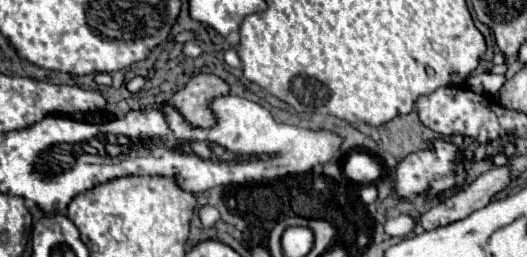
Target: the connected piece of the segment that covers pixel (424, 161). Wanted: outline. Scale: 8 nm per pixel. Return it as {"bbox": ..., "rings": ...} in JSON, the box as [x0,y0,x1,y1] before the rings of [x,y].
{"bbox":[396,139,464,197],"rings":[[[436,139],[432,149],[412,153],[400,163],[396,171],[396,193],[400,197],[412,197],[416,193],[424,193],[430,185],[430,193],[438,195],[446,189],[454,189],[462,181],[464,181],[464,165],[458,159],[458,149],[444,139]]]}

